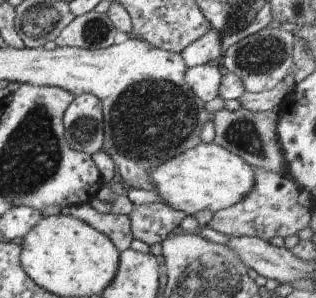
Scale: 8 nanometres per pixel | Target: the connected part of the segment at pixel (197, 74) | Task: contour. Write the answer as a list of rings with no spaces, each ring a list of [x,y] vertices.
[[[204,64],[187,68],[184,81],[201,102],[207,103],[219,96],[219,86],[224,73],[225,70],[220,66]]]

